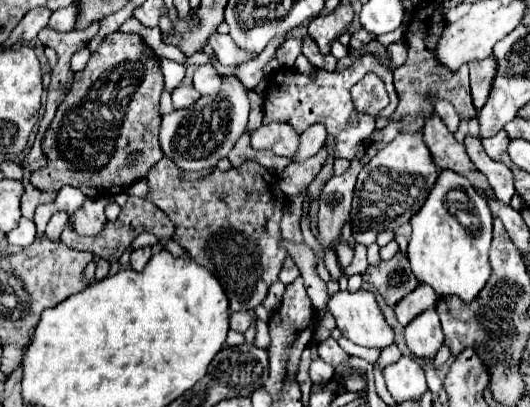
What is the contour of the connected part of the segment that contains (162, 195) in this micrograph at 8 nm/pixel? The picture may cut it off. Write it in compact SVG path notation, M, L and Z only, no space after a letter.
M164 157L150 169L146 181L150 185L150 193L144 197L148 201L154 201L156 207L160 207L170 221L174 223L174 241L182 245L190 257L206 267L216 279L222 283L222 287L228 293L230 309L232 311L252 311L258 305L264 303L268 289L274 281L278 281L278 273L282 269L282 261L286 257L286 251L280 247L280 219L286 205L286 195L280 191L278 175L264 169L256 161L246 161L240 167L234 167L230 171L214 171L208 177L200 181L182 181L180 169Z

